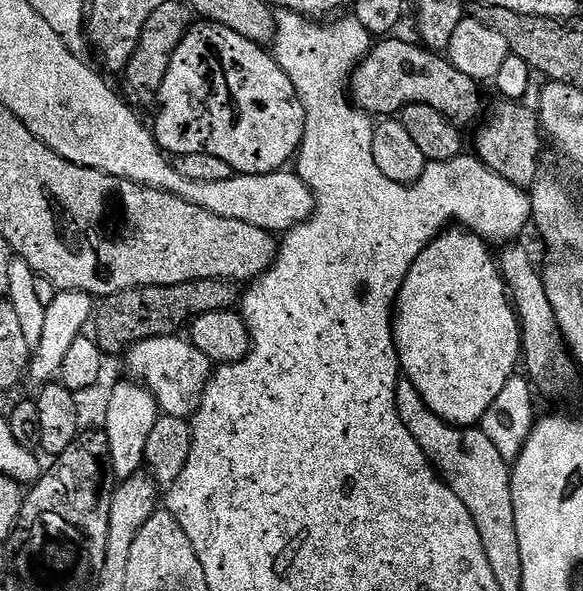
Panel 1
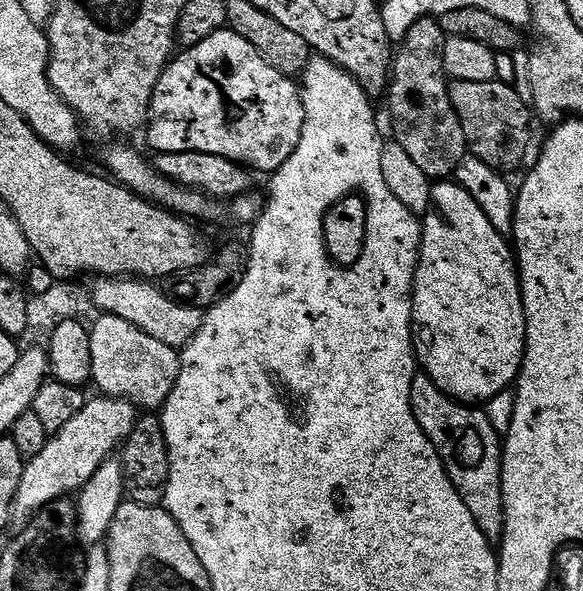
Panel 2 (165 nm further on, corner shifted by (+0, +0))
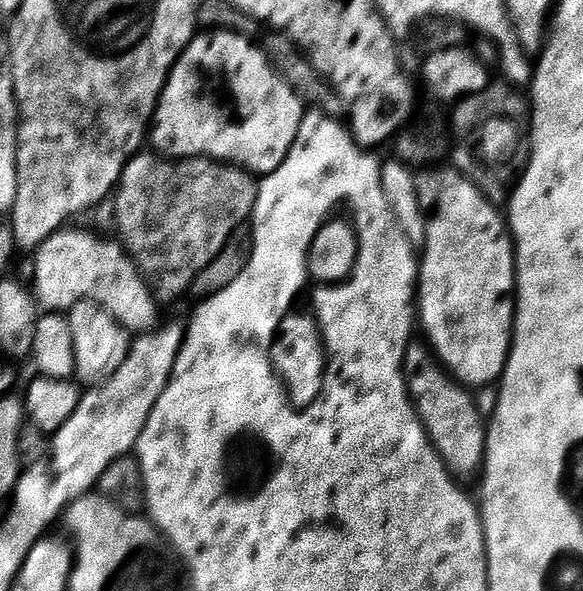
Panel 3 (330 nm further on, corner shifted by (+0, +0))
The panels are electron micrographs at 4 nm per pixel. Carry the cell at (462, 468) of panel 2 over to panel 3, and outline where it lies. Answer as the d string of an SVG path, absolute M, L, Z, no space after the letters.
M413 342L408 346L408 353L404 359L404 375L408 381L408 394L412 398L412 403L416 406L416 413L420 416L420 421L424 423L424 428L428 431L428 436L432 439L432 445L436 452L447 466L453 477L472 476L481 471L484 463L484 451L488 441L485 417L481 416L473 393L465 385L457 382L446 371L443 364L436 359L431 347L427 343Z

